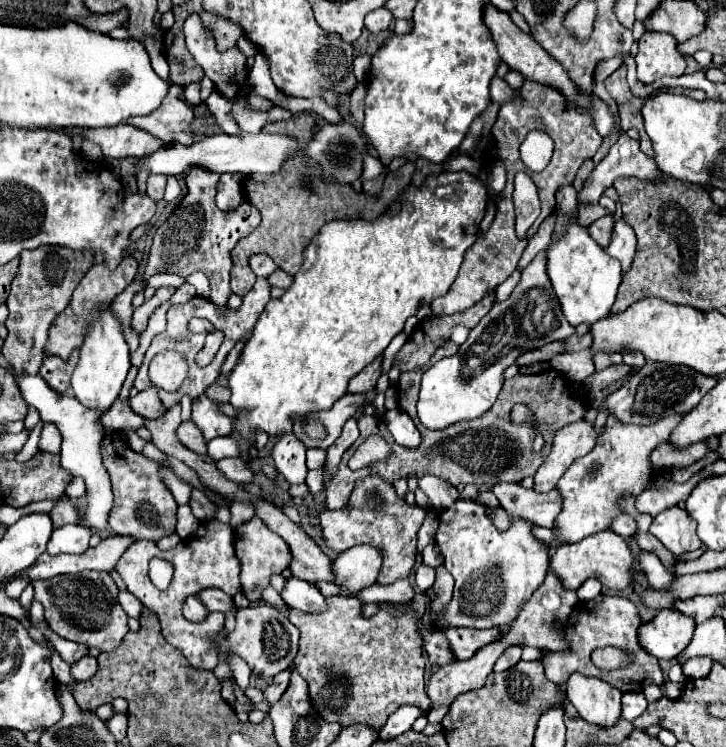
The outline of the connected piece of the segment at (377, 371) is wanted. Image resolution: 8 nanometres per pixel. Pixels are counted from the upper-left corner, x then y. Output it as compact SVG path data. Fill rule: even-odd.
M379 355L373 363L369 363L361 373L357 373L351 381L349 381L349 387L347 387L347 393L367 393L369 389L375 387L377 383L377 377L381 375L381 361L383 357Z

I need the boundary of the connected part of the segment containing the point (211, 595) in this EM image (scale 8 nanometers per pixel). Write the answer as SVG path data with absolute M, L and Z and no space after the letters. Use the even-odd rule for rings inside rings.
M205 589L199 593L199 599L211 609L211 611L221 611L221 613L231 613L235 607L233 607L233 599L219 591L219 589Z

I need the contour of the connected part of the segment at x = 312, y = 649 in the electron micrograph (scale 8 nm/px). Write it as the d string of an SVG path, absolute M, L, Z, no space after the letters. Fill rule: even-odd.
M417 593L409 605L411 609L401 617L393 617L395 603L377 603L379 611L371 617L363 617L361 607L363 601L355 597L332 596L326 599L327 609L323 613L303 613L303 611L289 611L289 621L301 631L299 639L299 655L295 657L295 665L299 667L303 679L309 683L309 697L313 709L329 723L339 723L341 727L349 727L353 723L369 725L371 729L379 731L387 717L395 713L403 703L415 703L427 711L427 693L423 685L423 651L421 651L421 633L419 621L423 619L423 599L427 595Z

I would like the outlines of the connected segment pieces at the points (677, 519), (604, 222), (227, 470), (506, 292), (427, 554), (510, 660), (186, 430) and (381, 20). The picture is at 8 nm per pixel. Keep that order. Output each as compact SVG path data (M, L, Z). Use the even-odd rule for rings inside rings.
M669 507L659 515L655 515L651 523L651 533L675 557L681 557L701 547L701 539L697 537L697 523L681 507Z
M607 215L603 219L597 219L593 225L589 225L591 237L605 249L611 243L611 233L613 233L613 215Z
M229 457L229 459L221 459L217 461L217 467L225 473L227 479L235 481L235 483L251 483L253 481L253 471L249 469L249 465L239 459L239 457Z
M515 271L505 283L501 283L497 289L495 289L495 301L493 303L501 303L501 301L505 301L509 295L511 295L511 291L513 291L513 287L519 283L519 271Z
M436 544L427 545L422 551L423 563L436 569L443 563L443 558Z
M515 645L515 647L507 647L507 651L501 653L501 657L495 661L493 671L495 671L495 673L505 671L505 669L513 667L519 659L521 659L521 647L517 647L517 645Z
M185 421L179 425L177 429L177 439L191 451L199 453L199 455L207 455L207 441L203 437L203 433L197 429L197 425L193 421Z
M385 7L375 9L375 11L371 11L371 13L365 17L365 29L367 29L371 35L379 35L379 33L387 31L389 23L391 23L391 11L387 11Z

